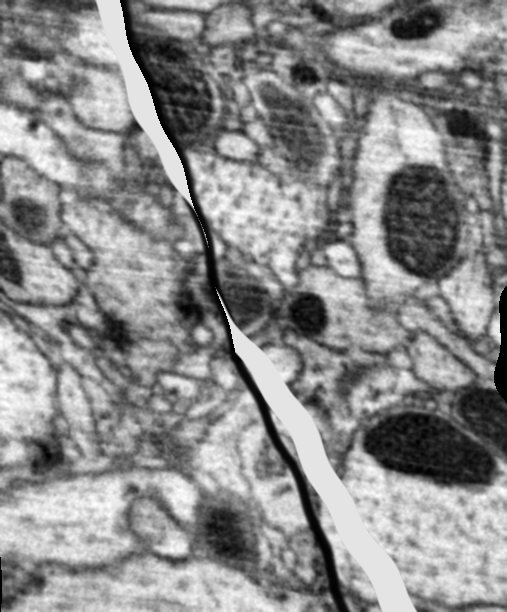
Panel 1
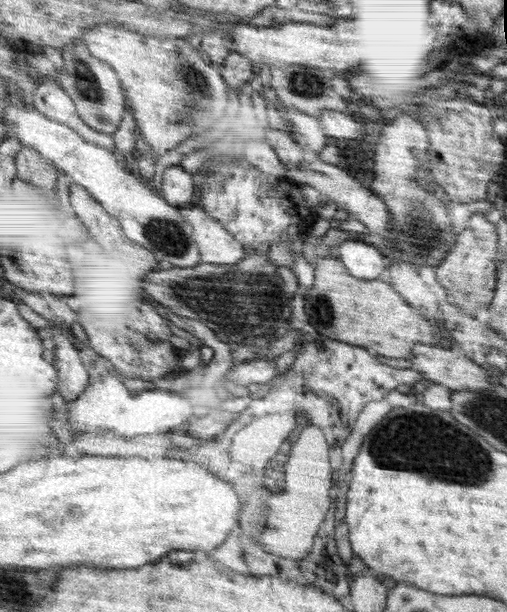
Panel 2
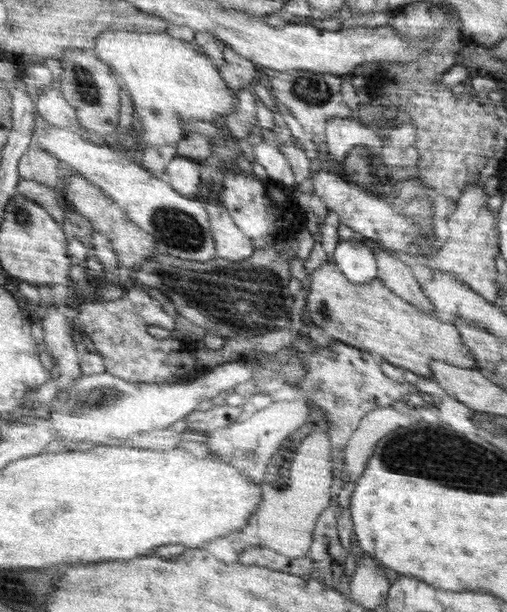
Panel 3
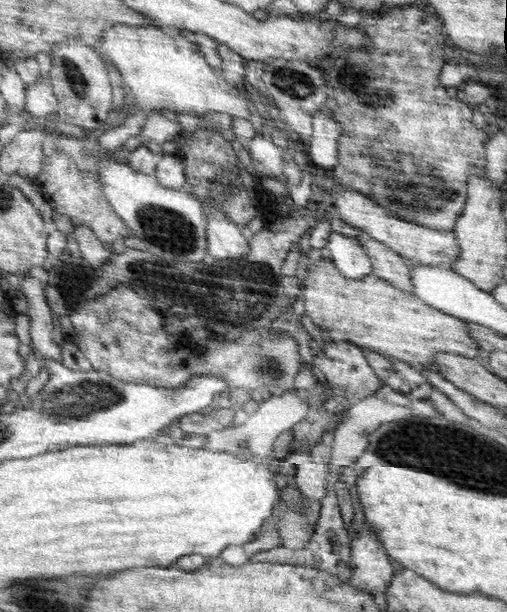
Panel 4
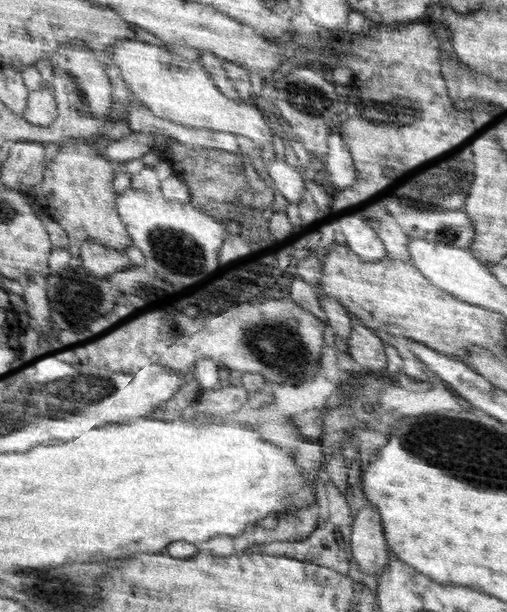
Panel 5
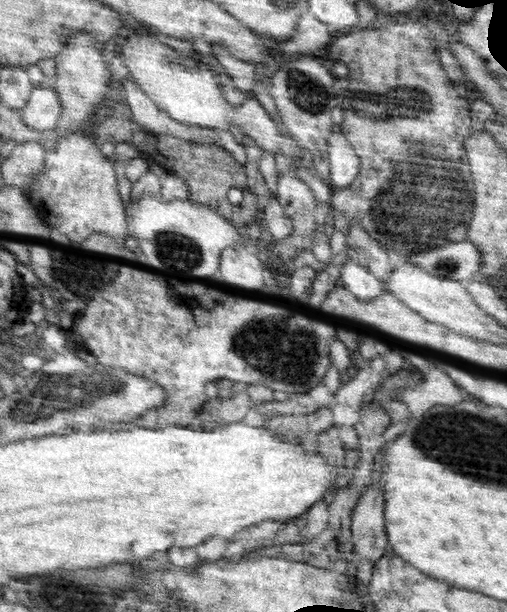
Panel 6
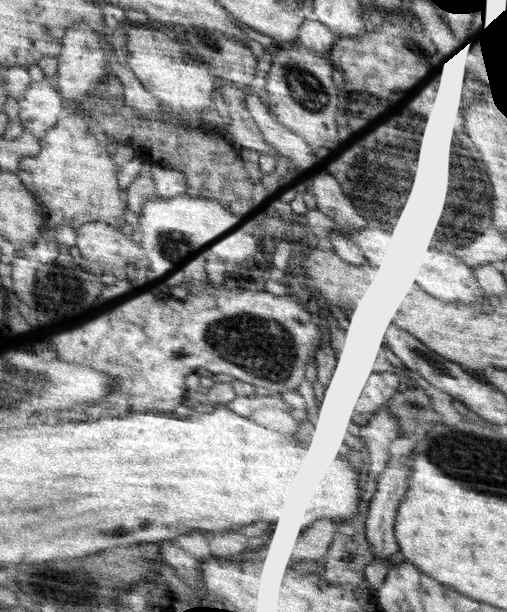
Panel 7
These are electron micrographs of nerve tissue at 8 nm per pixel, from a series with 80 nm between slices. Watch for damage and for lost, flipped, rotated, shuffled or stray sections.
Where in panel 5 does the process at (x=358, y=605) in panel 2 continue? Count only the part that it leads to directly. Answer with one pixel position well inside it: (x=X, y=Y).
(x=369, y=542)

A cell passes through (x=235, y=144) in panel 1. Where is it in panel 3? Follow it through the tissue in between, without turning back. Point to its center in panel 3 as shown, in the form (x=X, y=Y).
(x=273, y=159)

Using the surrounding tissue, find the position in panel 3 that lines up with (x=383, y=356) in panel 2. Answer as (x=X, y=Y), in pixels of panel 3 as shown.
(x=390, y=365)

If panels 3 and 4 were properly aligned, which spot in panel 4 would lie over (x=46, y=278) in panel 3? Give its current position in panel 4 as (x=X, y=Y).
(x=29, y=273)

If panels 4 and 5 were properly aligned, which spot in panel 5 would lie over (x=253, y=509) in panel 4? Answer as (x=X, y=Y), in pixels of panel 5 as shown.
(x=248, y=498)

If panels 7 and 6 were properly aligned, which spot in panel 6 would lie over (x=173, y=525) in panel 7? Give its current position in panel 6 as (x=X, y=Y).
(x=187, y=534)

